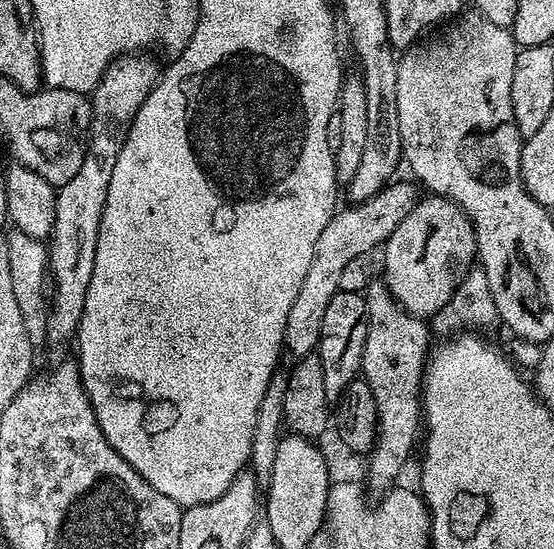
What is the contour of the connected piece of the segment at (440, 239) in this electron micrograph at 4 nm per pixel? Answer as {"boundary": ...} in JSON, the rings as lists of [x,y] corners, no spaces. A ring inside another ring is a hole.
{"boundary":[[[436,195],[418,200],[416,207],[399,223],[383,246],[383,280],[397,302],[414,317],[429,316],[445,309],[455,295],[459,283],[474,268],[477,256],[477,236],[468,215],[454,201]]]}

